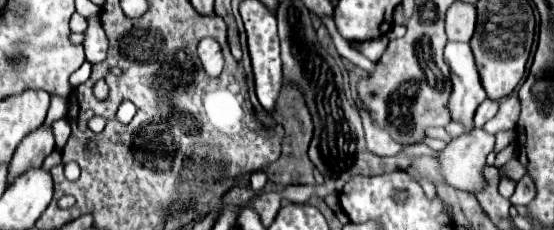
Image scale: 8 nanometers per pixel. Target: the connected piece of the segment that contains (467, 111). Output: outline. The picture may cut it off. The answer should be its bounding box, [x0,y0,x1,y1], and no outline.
[444,42,486,132]

